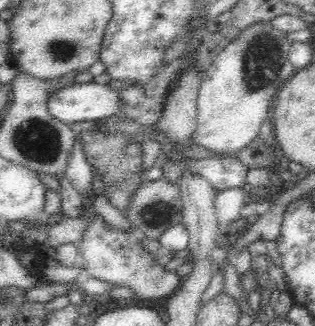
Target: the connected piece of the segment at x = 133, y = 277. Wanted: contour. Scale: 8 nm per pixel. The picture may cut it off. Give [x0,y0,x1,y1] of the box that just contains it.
[79,215,182,302]

